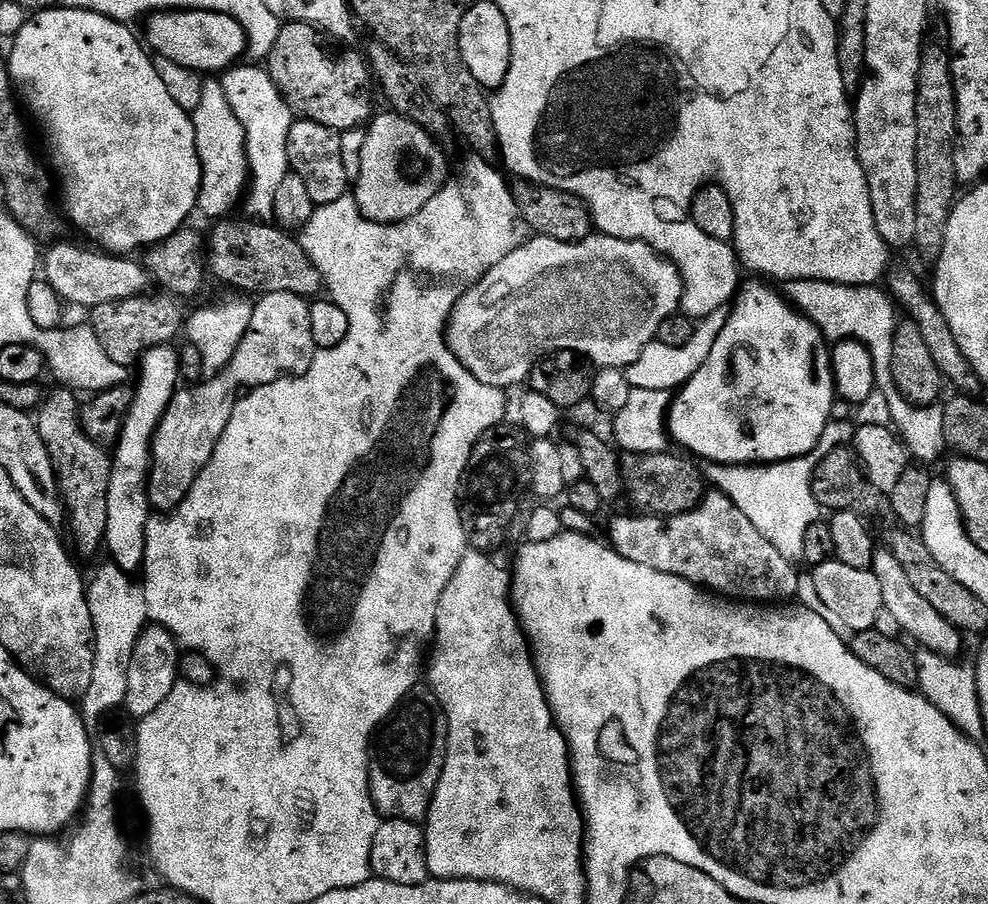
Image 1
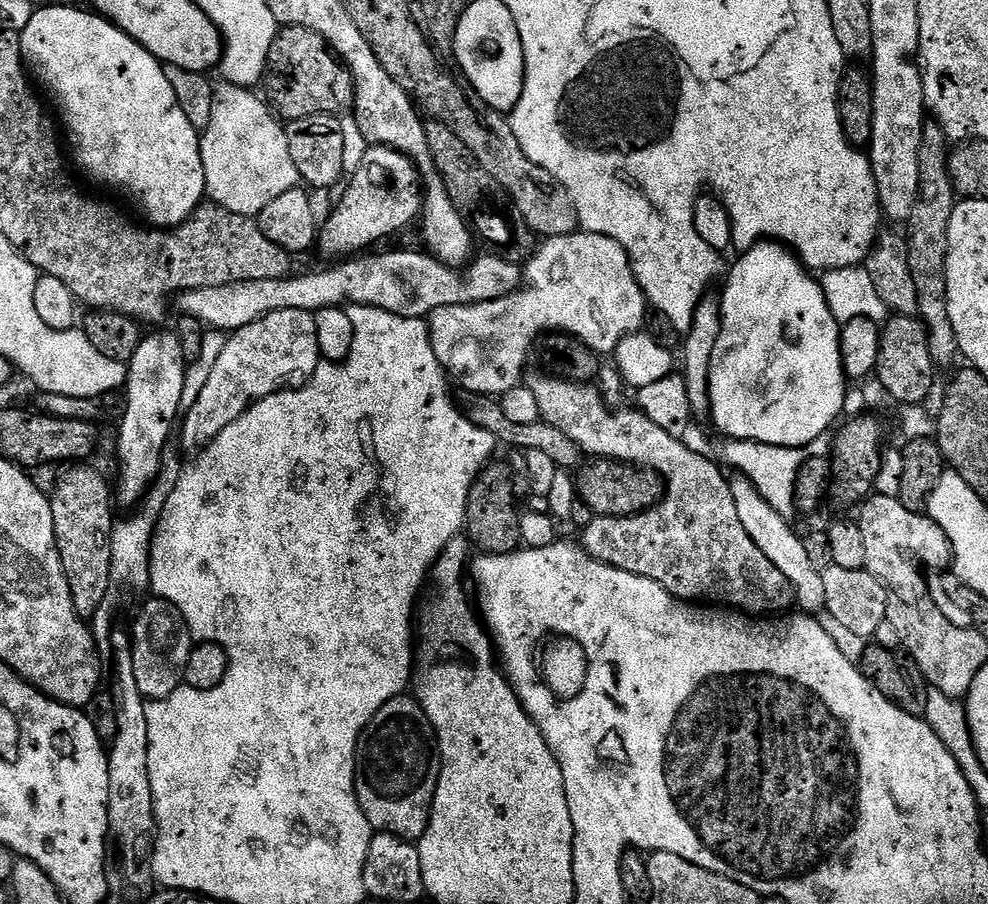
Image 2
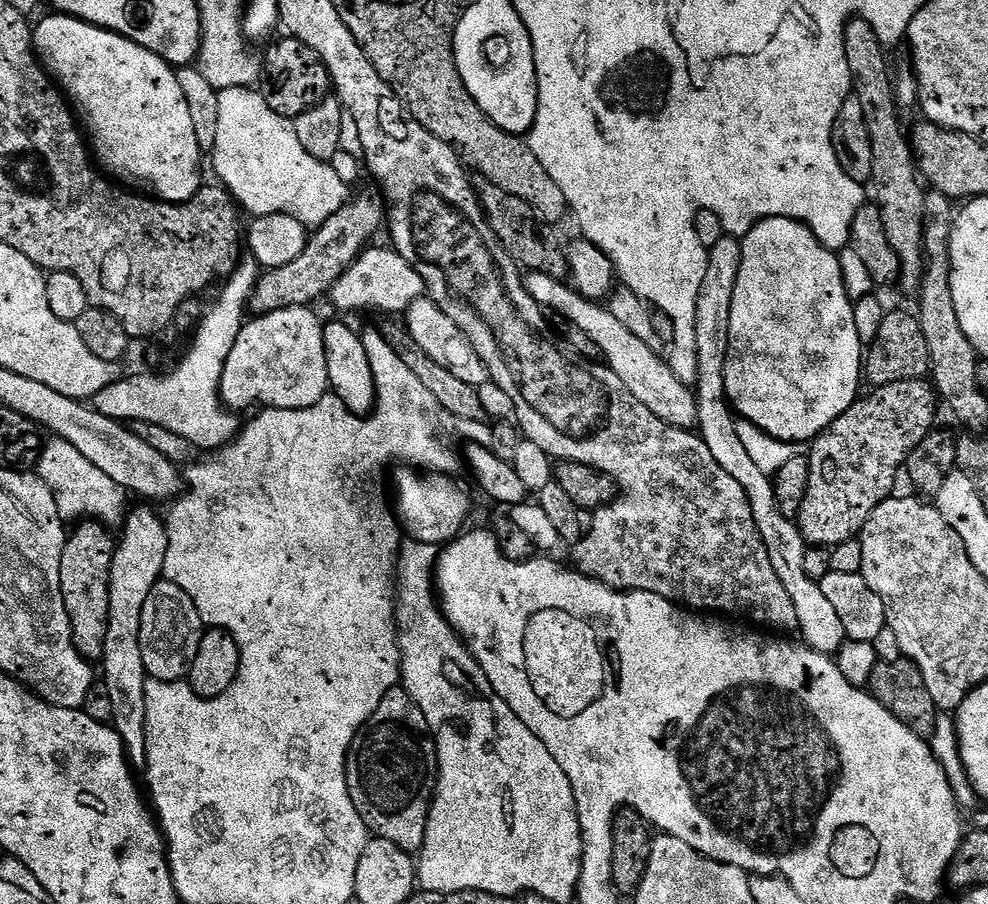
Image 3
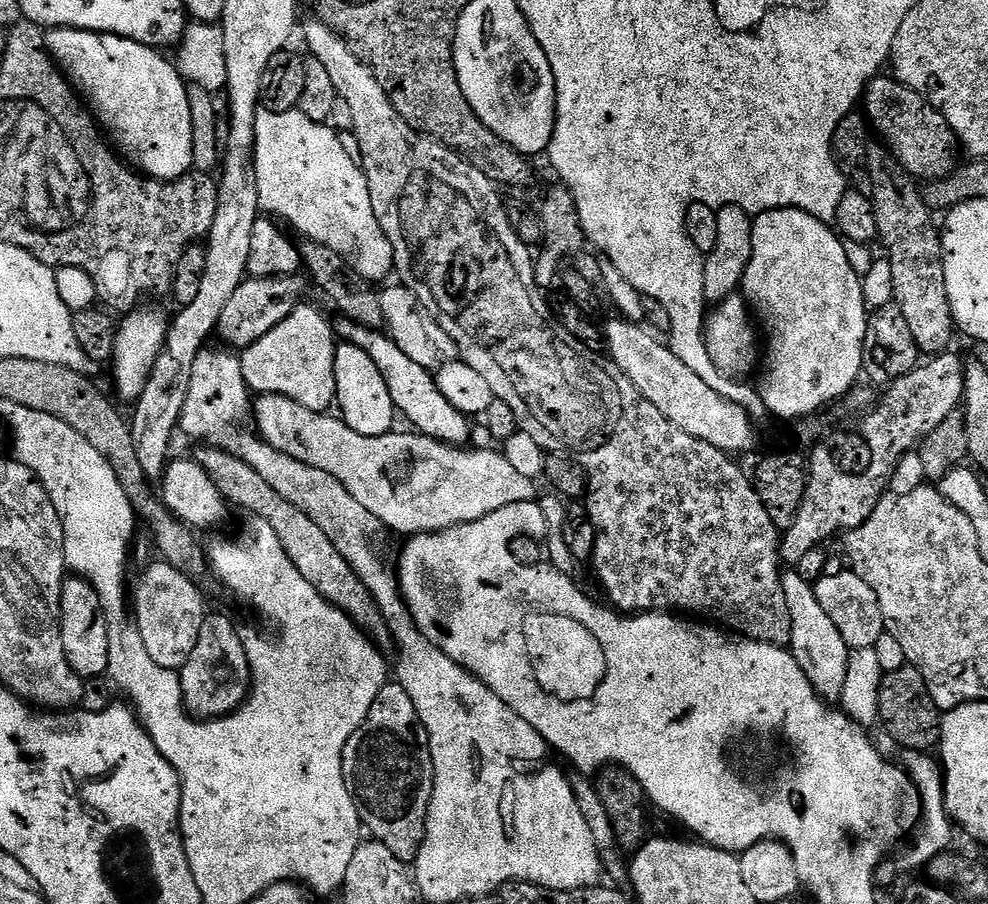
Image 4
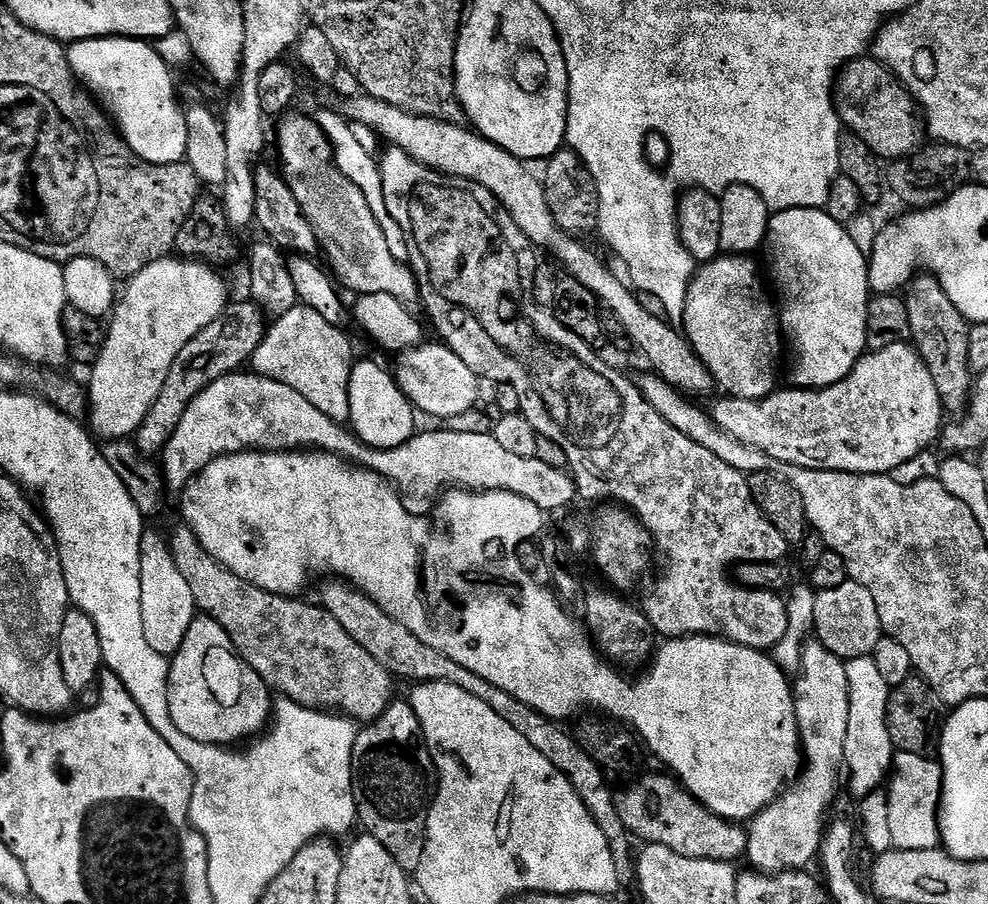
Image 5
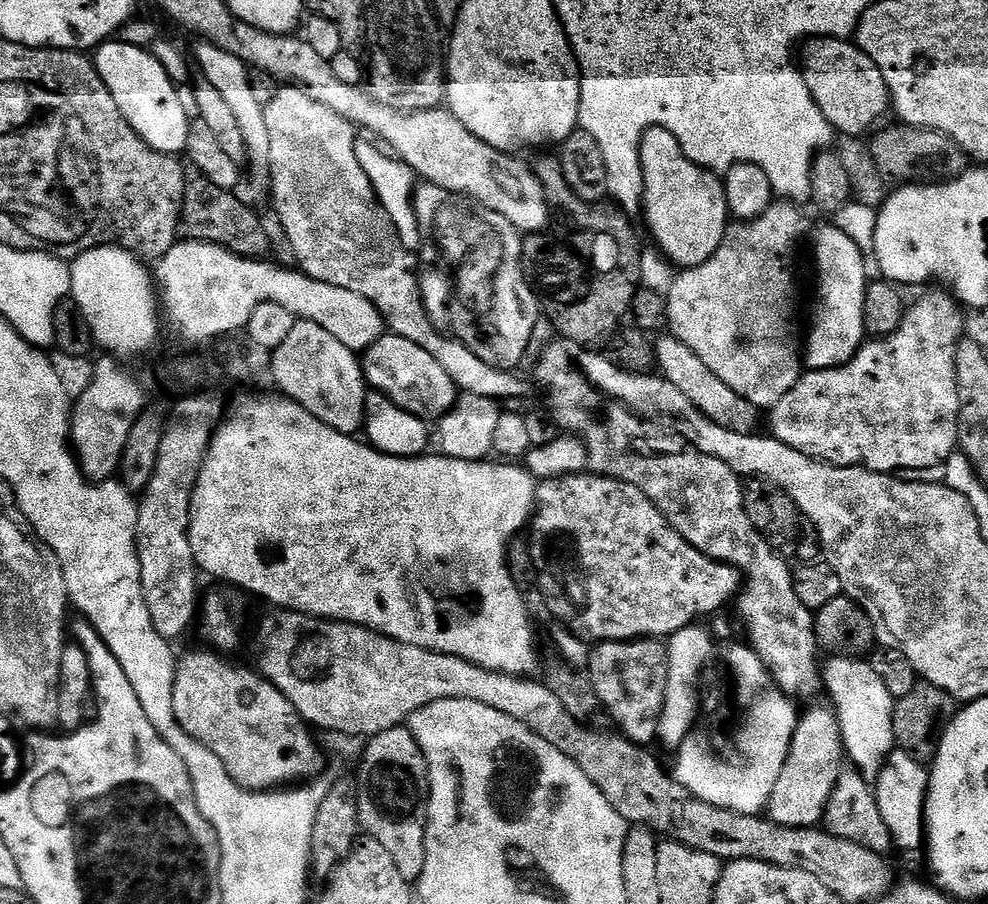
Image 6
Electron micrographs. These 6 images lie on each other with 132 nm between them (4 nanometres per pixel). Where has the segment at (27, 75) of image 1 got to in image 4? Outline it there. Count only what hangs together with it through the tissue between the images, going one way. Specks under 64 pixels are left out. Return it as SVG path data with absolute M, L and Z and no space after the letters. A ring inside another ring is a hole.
M54 28L45 31L44 45L48 48L49 56L56 61L56 67L86 101L101 129L107 133L119 155L129 165L135 166L143 175L154 180L176 180L193 171L194 146L188 88L180 76L180 69L171 59L164 57L167 55L121 36L84 32L81 28Z

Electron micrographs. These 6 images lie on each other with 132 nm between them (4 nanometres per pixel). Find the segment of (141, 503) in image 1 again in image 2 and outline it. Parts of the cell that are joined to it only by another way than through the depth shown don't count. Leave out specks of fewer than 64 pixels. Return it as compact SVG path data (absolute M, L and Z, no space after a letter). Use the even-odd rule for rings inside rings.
M175 331L156 332L145 335L138 349L131 356L128 363L128 383L125 387L126 406L124 416L118 430L118 458L120 460L120 480L116 485L116 500L125 508L134 508L143 500L149 488L157 478L161 466L161 452L170 433L174 431L180 416L180 399L184 387L187 364L180 347L180 340Z

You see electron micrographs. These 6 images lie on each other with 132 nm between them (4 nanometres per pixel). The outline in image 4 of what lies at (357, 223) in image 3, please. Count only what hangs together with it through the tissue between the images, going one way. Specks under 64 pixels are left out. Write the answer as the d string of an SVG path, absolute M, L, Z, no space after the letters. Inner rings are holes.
M303 275L295 276L253 276L245 278L234 290L230 302L222 310L218 336L225 340L232 350L243 350L250 347L258 338L270 334L278 322L290 318L295 308L301 307L304 291L310 288L309 281Z

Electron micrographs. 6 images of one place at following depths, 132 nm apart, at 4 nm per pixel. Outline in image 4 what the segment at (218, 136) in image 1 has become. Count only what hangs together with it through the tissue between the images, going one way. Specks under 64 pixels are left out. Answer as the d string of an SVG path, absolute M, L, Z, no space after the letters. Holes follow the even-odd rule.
M261 110L256 113L254 163L261 213L279 218L289 229L294 228L301 232L305 241L334 250L363 280L377 282L376 280L384 280L388 275L390 277L393 275L396 266L394 250L382 226L378 226L378 218L374 218L374 206L370 206L370 186L364 176L363 167L353 153L352 156L348 153L347 146L340 141L339 134L332 126L314 122L298 110L291 112Z

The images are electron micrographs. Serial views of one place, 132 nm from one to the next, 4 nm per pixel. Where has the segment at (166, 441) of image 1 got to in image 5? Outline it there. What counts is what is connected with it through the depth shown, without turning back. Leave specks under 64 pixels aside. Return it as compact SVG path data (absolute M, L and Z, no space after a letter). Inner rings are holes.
M297 306L286 314L275 317L265 331L258 350L250 361L251 371L258 376L274 378L298 390L306 402L322 410L326 418L335 424L347 425L350 414L350 378L354 365L352 344L343 327L336 327L326 322L318 311Z

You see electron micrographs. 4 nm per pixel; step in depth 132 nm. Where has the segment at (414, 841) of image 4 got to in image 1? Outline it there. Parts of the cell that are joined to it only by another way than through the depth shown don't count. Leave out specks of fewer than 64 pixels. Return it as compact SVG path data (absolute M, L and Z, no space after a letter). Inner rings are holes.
M417 686L376 729L368 762L368 785L384 820L423 821L448 753L448 723L438 698L427 686Z

